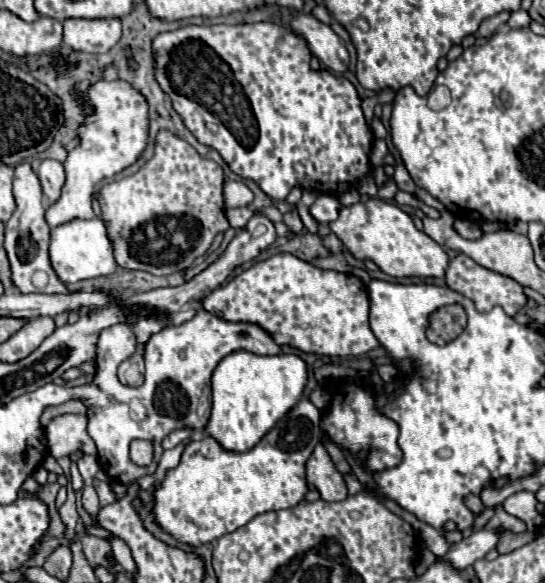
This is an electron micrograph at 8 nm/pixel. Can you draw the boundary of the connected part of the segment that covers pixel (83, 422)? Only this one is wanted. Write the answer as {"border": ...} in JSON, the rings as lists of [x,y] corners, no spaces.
{"border":[[[61,415],[47,425],[47,449],[53,457],[65,457],[73,451],[97,455],[97,447],[87,433],[89,415]]]}

